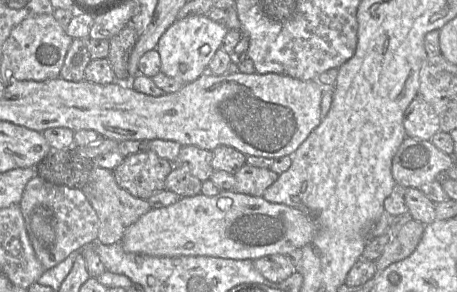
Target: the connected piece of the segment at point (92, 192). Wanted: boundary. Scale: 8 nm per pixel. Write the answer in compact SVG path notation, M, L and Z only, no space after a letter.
M94 167L82 191L99 218L98 241L104 245L120 242L126 230L151 209L147 200L134 197L121 188L115 181L113 171L108 169Z

